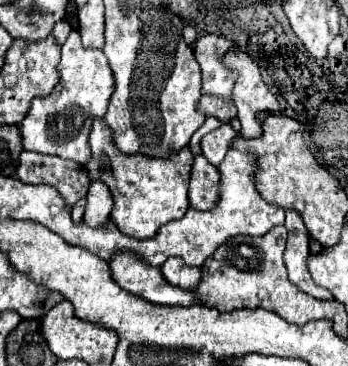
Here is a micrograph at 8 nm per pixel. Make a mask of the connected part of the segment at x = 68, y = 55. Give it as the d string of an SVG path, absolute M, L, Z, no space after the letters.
M76 30L70 32L66 44L62 46L62 60L58 64L58 72L58 86L52 90L50 96L34 98L28 116L20 124L24 150L54 154L84 166L90 160L88 134L92 130L92 122L106 114L110 96L114 92L114 76L104 52L84 48Z

